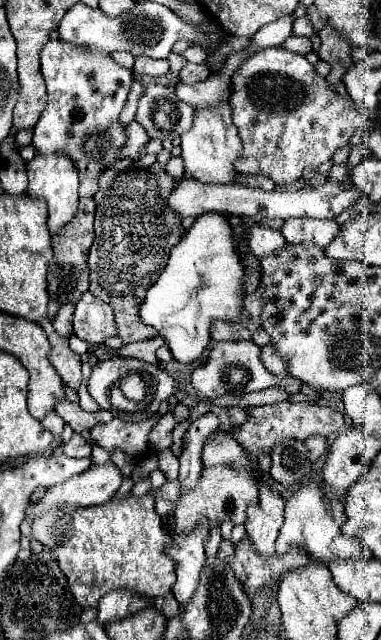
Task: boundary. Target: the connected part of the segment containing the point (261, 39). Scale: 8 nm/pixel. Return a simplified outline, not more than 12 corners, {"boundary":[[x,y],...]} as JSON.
{"boundary":[[282,16],[258,30],[252,46],[282,46],[292,36],[294,16]]}

